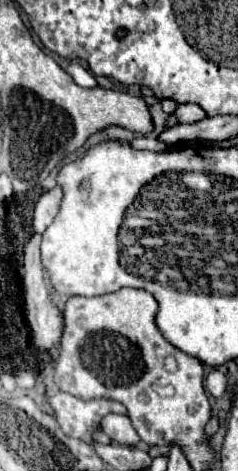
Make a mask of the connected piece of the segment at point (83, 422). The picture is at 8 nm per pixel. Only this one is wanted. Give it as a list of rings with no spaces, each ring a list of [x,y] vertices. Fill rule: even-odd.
[[[56,393],[50,399],[56,419],[64,433],[92,443],[92,427],[100,427],[100,419],[108,413],[126,413],[124,405],[112,399],[80,399],[70,393]]]

